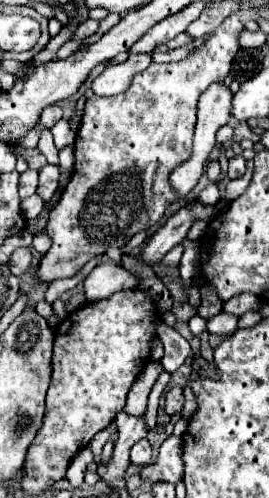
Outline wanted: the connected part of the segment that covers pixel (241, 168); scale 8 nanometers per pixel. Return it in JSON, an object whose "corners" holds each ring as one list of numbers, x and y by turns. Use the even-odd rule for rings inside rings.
{"corners":[[235,156,229,160,229,170,227,170,227,176,231,180,235,178,241,178,245,174,245,158,243,156]]}

